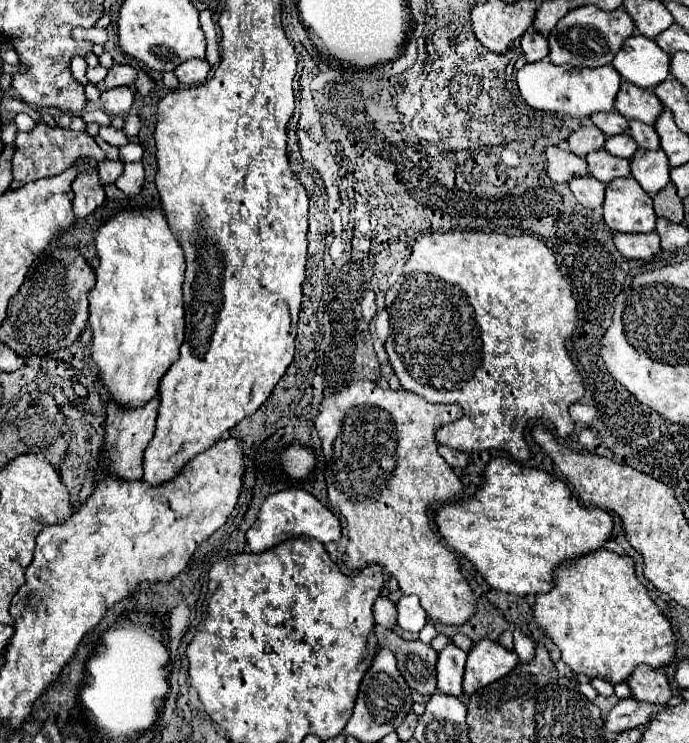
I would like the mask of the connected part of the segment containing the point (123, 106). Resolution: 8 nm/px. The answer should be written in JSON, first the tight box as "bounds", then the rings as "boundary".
{"bounds":[100,87,134,115],"boundary":[[[116,87],[116,89],[108,89],[102,93],[100,103],[104,107],[106,113],[110,115],[122,115],[128,113],[134,101],[134,93],[130,91],[130,87]]]}

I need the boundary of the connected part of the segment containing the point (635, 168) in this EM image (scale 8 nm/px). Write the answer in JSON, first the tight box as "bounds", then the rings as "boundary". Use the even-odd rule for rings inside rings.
{"bounds":[630,149,670,195],"boundary":[[[638,149],[632,155],[630,165],[632,165],[632,177],[640,183],[640,187],[648,195],[656,195],[670,183],[670,165],[662,149],[656,151]]]}

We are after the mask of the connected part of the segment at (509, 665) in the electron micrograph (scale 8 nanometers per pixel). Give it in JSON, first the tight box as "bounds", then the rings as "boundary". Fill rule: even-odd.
{"bounds":[464,641,520,697],"boundary":[[[480,641],[472,647],[466,661],[464,673],[464,695],[470,697],[474,691],[498,681],[500,677],[508,675],[520,663],[514,651],[508,651],[500,643],[494,641]]]}

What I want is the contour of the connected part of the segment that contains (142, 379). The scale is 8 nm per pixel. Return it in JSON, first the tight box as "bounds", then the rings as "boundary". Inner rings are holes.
{"bounds":[88,207,184,407],"boundary":[[[148,207],[148,209],[122,209],[118,213],[114,213],[104,225],[98,227],[96,235],[96,251],[98,251],[98,259],[100,265],[96,269],[96,285],[90,291],[88,299],[90,299],[90,327],[92,327],[92,359],[96,361],[98,369],[100,369],[100,377],[104,383],[104,389],[108,391],[108,395],[124,407],[142,407],[148,399],[156,397],[158,393],[158,383],[164,377],[164,373],[168,371],[168,367],[178,359],[178,349],[180,343],[184,339],[184,297],[182,297],[182,279],[184,279],[184,253],[182,247],[178,245],[174,233],[168,227],[168,221],[164,217],[162,209],[156,207]]]}

